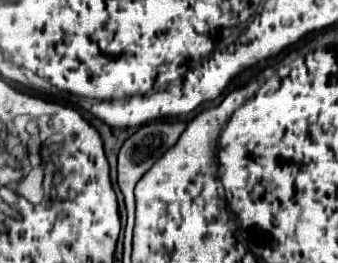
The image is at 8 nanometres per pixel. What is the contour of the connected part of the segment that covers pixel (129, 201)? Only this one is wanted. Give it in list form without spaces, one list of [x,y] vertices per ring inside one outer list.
[[[152,121],[152,123],[142,125],[132,137],[128,137],[124,141],[124,145],[118,153],[118,187],[124,195],[124,203],[126,203],[130,221],[134,217],[134,185],[164,155],[164,151],[168,151],[178,141],[178,137],[182,135],[184,129],[186,129],[184,121]]]

